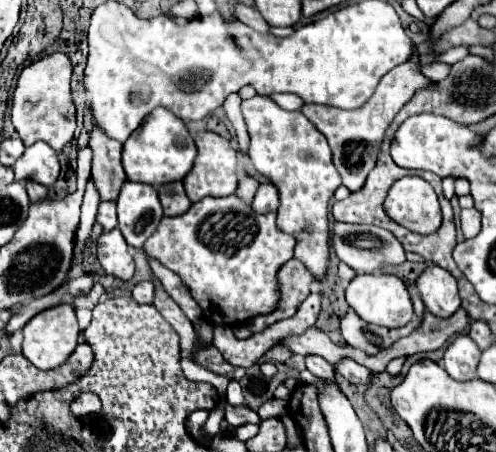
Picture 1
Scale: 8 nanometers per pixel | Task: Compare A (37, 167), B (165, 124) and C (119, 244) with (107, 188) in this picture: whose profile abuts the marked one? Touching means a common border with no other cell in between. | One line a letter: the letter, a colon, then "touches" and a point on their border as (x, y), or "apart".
A: apart
B: touches (121, 162)
C: apart

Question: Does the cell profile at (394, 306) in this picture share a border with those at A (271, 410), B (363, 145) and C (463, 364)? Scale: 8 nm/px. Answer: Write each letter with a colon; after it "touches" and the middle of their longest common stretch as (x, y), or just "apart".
A: apart
B: apart
C: apart

